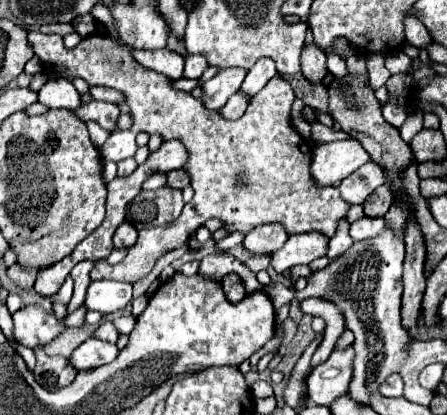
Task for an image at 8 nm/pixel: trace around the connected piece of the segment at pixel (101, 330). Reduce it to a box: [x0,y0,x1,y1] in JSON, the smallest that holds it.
[93,320,117,344]

